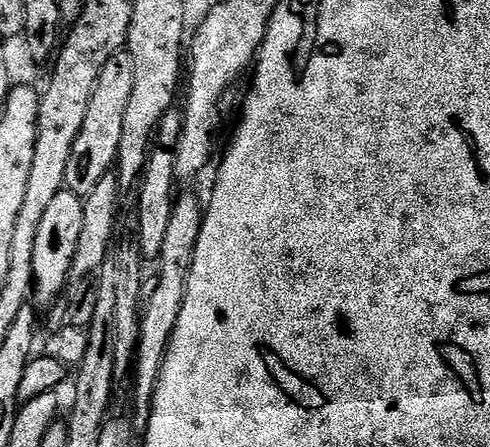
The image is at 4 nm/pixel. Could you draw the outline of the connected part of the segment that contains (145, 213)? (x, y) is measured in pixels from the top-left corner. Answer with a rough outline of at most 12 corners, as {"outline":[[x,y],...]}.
{"outline":[[184,118],[160,120],[136,196],[135,239],[160,259],[170,227]]}

